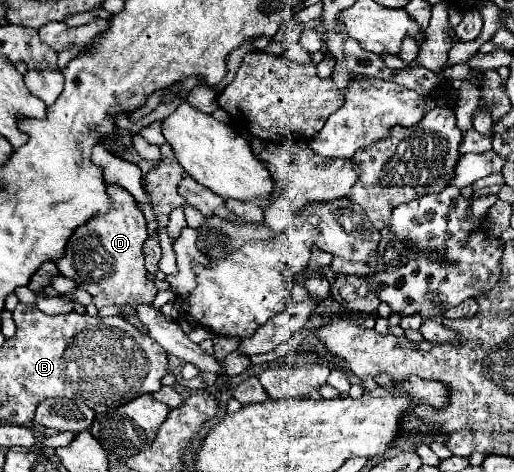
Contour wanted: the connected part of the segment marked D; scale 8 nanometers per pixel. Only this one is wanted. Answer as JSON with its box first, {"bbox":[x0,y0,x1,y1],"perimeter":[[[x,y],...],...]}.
{"bbox":[58,186,158,308],"perimeter":[[[108,186],[108,196],[112,200],[112,208],[80,226],[66,244],[66,254],[58,260],[58,270],[62,276],[76,282],[78,288],[84,288],[96,308],[102,306],[138,306],[152,304],[158,288],[150,282],[144,268],[142,244],[148,238],[146,218],[136,204],[136,200],[118,186]]]}

